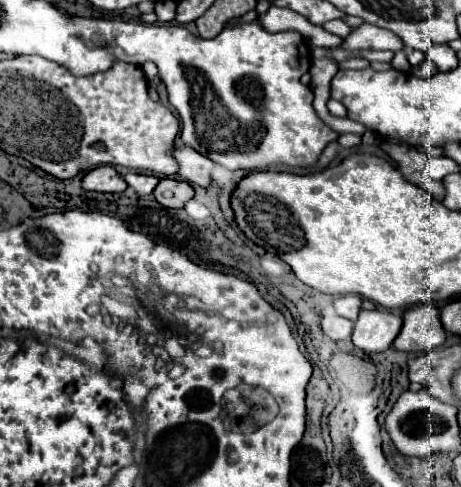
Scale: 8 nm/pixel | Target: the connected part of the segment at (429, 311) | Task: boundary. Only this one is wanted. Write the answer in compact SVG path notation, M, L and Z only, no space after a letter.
M413 306L403 314L403 328L393 342L401 352L427 352L445 342L445 330L437 306Z

